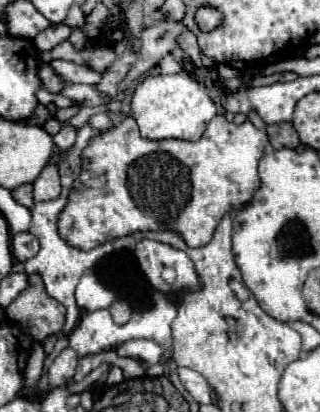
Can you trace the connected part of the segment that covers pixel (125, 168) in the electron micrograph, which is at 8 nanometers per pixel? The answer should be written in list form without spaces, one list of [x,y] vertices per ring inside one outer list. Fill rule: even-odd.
[[[217,115],[215,119],[211,119],[211,123],[207,125],[207,131],[203,133],[203,137],[199,141],[179,141],[179,139],[163,139],[163,141],[149,141],[149,139],[143,139],[139,135],[139,127],[135,123],[133,117],[127,117],[121,125],[113,127],[113,129],[107,129],[103,131],[101,135],[97,135],[89,145],[87,149],[83,151],[83,171],[79,175],[79,179],[75,181],[75,195],[71,195],[71,203],[63,209],[63,215],[59,215],[59,233],[63,235],[63,239],[67,239],[67,243],[71,243],[73,247],[79,247],[79,249],[91,249],[91,247],[97,247],[101,243],[105,243],[107,239],[115,239],[115,237],[125,237],[125,235],[131,235],[135,231],[157,231],[157,229],[177,229],[185,243],[189,247],[203,247],[203,243],[209,243],[211,241],[211,235],[219,223],[219,219],[229,211],[229,209],[239,209],[243,207],[243,203],[247,203],[247,199],[251,199],[251,195],[255,193],[255,187],[259,187],[259,173],[257,173],[257,165],[259,165],[259,159],[263,157],[267,149],[267,133],[261,131],[261,129],[255,129],[251,121],[245,121],[243,125],[235,125],[231,121],[227,121],[223,115]]]

